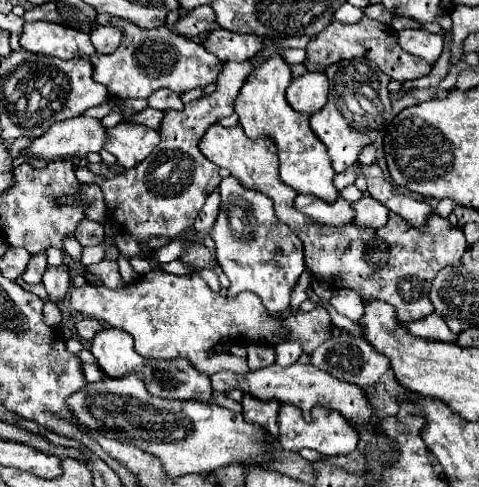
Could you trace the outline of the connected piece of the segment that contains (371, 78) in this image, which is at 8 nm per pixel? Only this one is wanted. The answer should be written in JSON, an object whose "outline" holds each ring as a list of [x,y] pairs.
{"outline":[[[364,58],[334,62],[324,72],[330,80],[328,102],[320,112],[312,114],[310,126],[314,134],[328,148],[332,168],[336,172],[342,172],[356,162],[360,148],[372,144],[376,140],[376,134],[384,128],[384,122],[392,118],[392,108],[386,88],[390,78],[372,60],[364,60]]]}

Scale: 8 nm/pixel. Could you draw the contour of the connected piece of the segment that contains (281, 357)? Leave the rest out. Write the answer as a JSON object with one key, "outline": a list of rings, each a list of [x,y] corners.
{"outline":[[[286,340],[276,346],[276,364],[280,366],[290,366],[298,362],[300,356],[302,356],[302,346],[296,340]]]}

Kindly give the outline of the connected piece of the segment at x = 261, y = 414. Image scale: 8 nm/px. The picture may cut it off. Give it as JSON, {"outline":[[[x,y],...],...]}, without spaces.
{"outline":[[[244,394],[242,406],[244,406],[244,420],[246,422],[256,422],[264,430],[268,430],[268,434],[272,434],[272,438],[278,438],[276,414],[278,414],[280,402],[260,402],[258,398]]]}

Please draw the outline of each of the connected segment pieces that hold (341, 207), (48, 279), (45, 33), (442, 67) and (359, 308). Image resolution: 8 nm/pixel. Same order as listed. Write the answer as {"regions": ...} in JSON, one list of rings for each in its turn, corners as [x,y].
{"regions":[[[[298,194],[294,198],[294,206],[296,206],[296,210],[300,210],[304,216],[312,218],[314,222],[328,224],[328,226],[342,226],[354,218],[354,210],[342,198],[338,198],[334,204],[328,204],[320,198],[312,198],[308,194]]],[[[66,264],[48,266],[48,270],[44,272],[42,282],[48,290],[48,298],[54,300],[54,302],[60,302],[70,288],[70,270],[68,270],[68,266]]],[[[54,22],[24,24],[20,44],[28,52],[56,56],[60,60],[90,58],[92,54],[96,54],[96,48],[92,46],[88,32],[70,30]]],[[[446,32],[446,46],[444,46],[444,52],[442,56],[436,60],[432,72],[424,78],[416,78],[414,82],[406,82],[402,84],[400,92],[406,92],[406,90],[412,90],[412,88],[428,88],[428,86],[436,86],[450,70],[450,32]]],[[[335,290],[330,303],[339,314],[354,322],[359,321],[364,314],[364,305],[361,297],[352,290]]]]}

